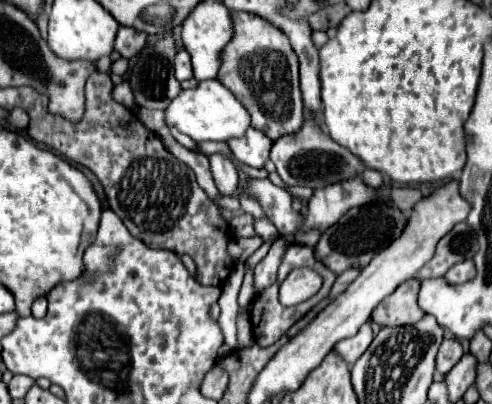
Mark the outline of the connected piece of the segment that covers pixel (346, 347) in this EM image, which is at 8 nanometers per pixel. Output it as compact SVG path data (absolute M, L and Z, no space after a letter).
M364 324L364 328L360 328L360 332L356 336L350 336L350 338L340 340L334 346L334 350L352 366L356 362L356 358L360 358L364 354L364 350L372 342L372 338L374 338L374 334L372 334L370 324Z

